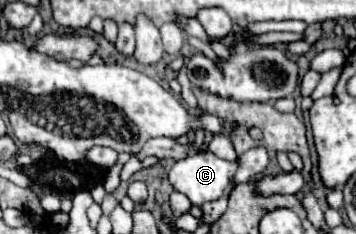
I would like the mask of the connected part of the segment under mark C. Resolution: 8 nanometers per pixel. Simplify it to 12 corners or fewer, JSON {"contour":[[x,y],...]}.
{"contour":[[211,151],[179,159],[173,189],[203,205],[223,195],[237,163]]}

